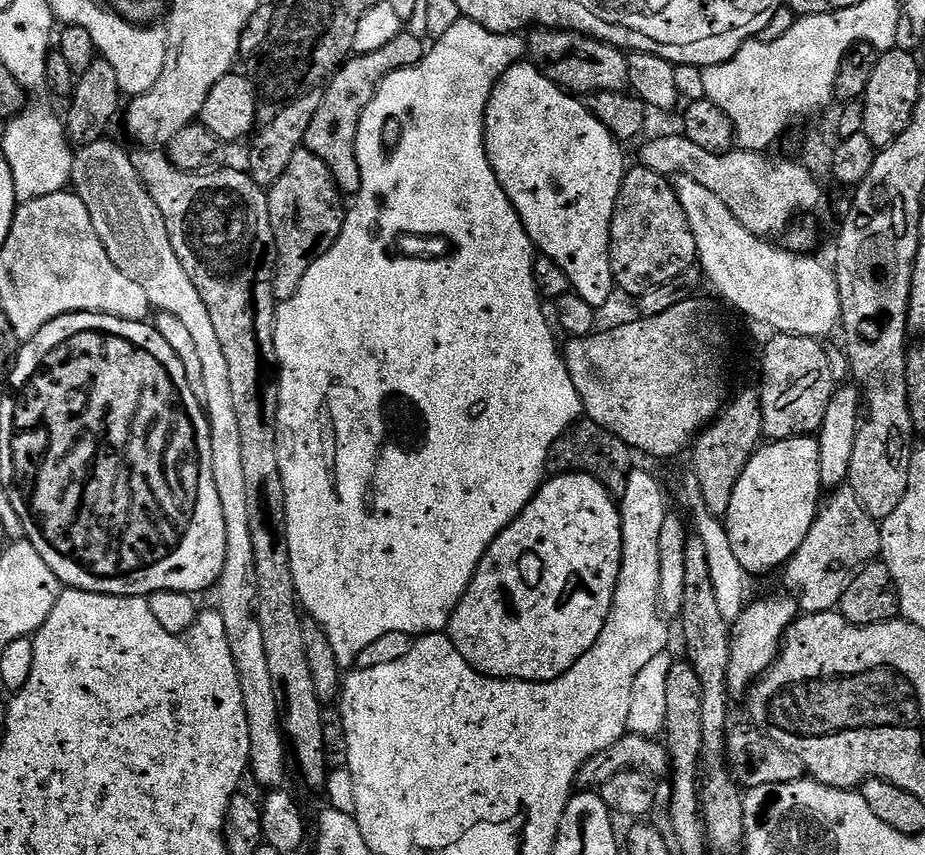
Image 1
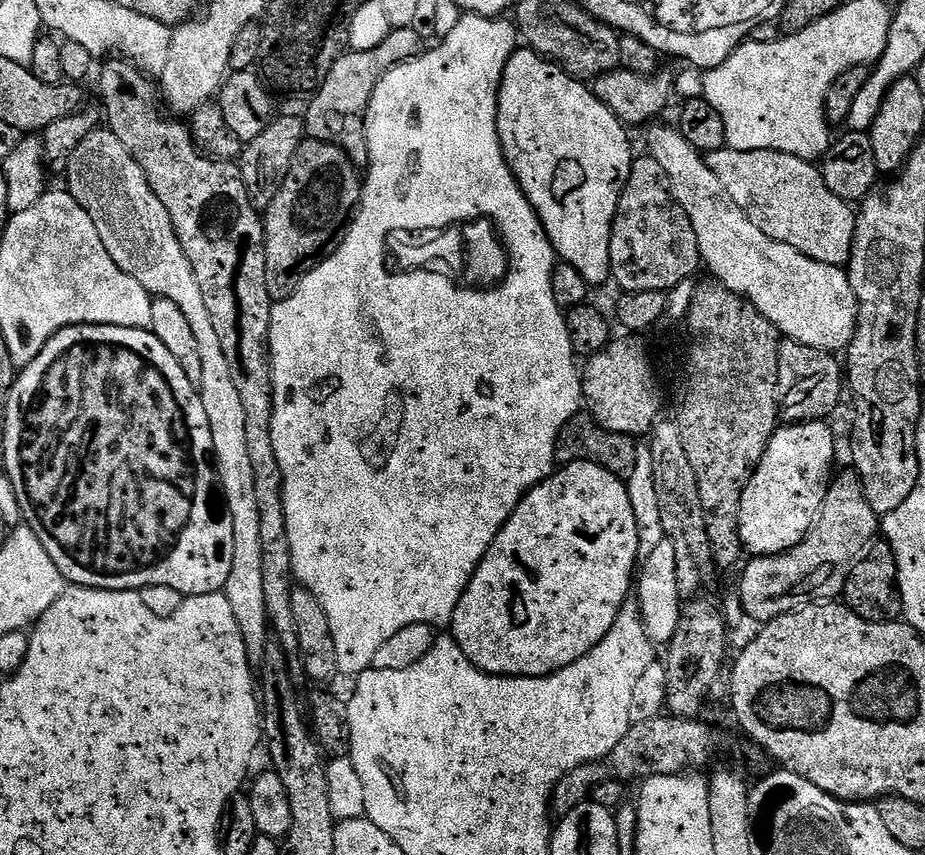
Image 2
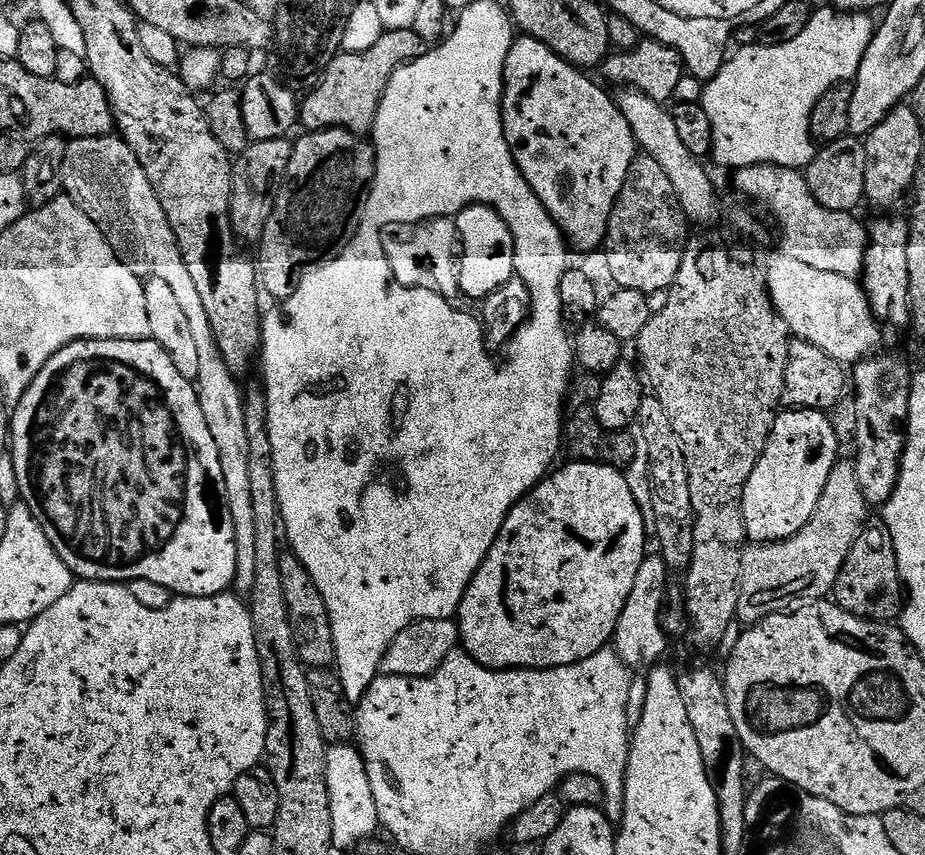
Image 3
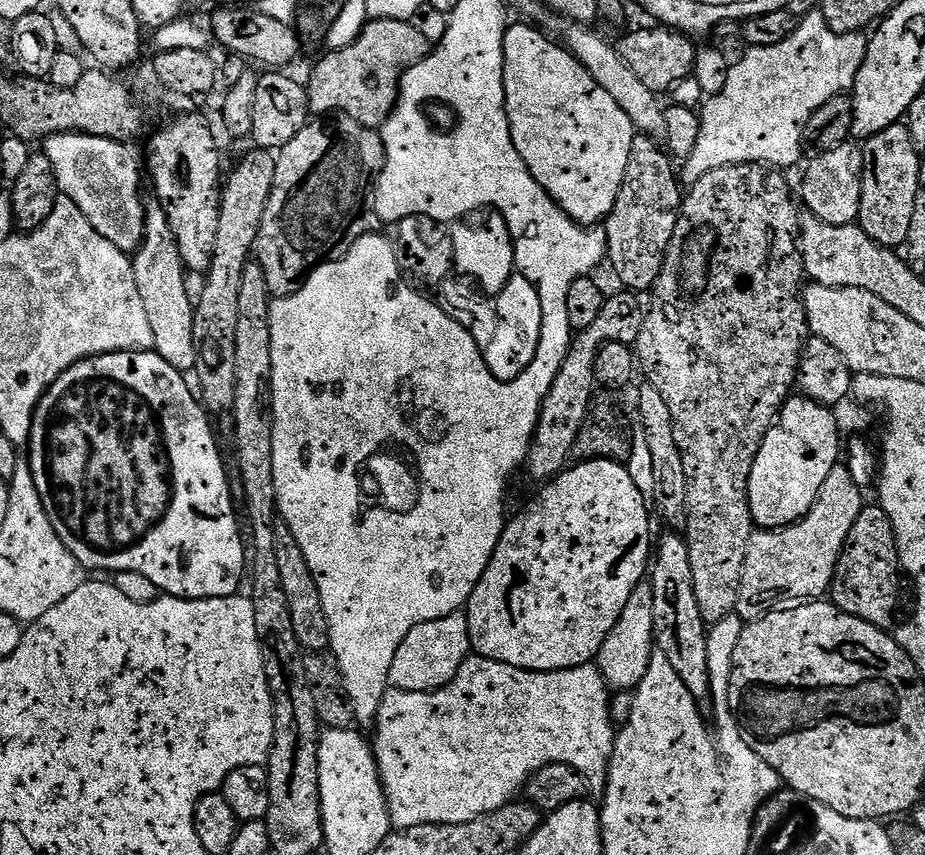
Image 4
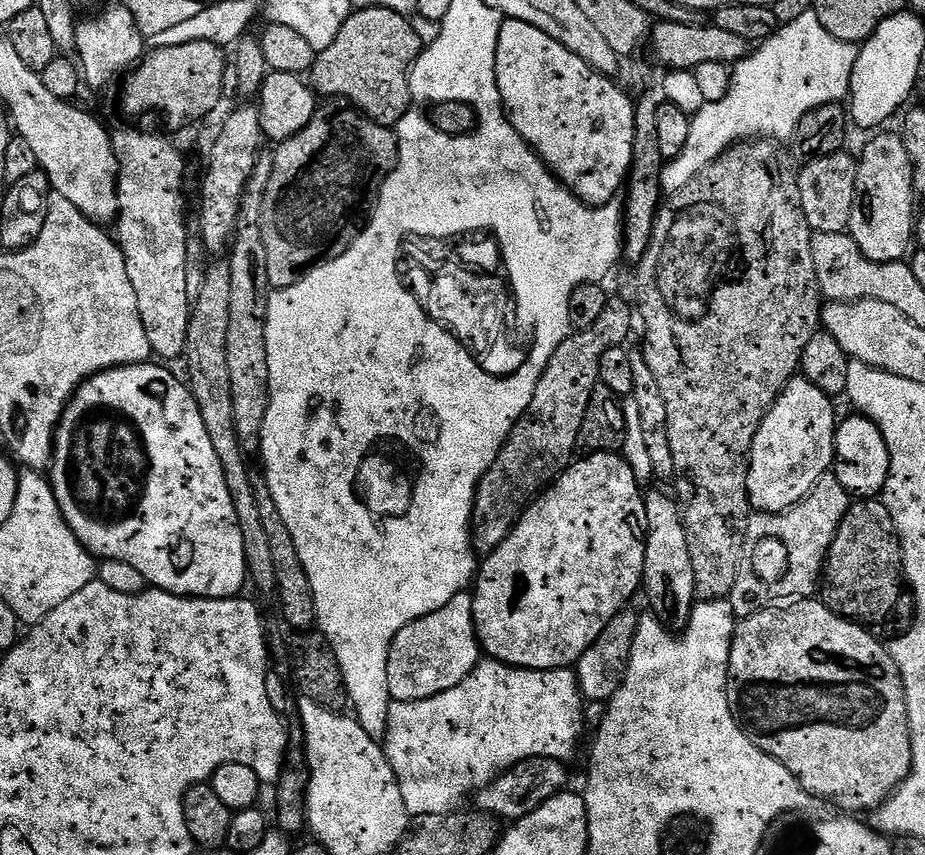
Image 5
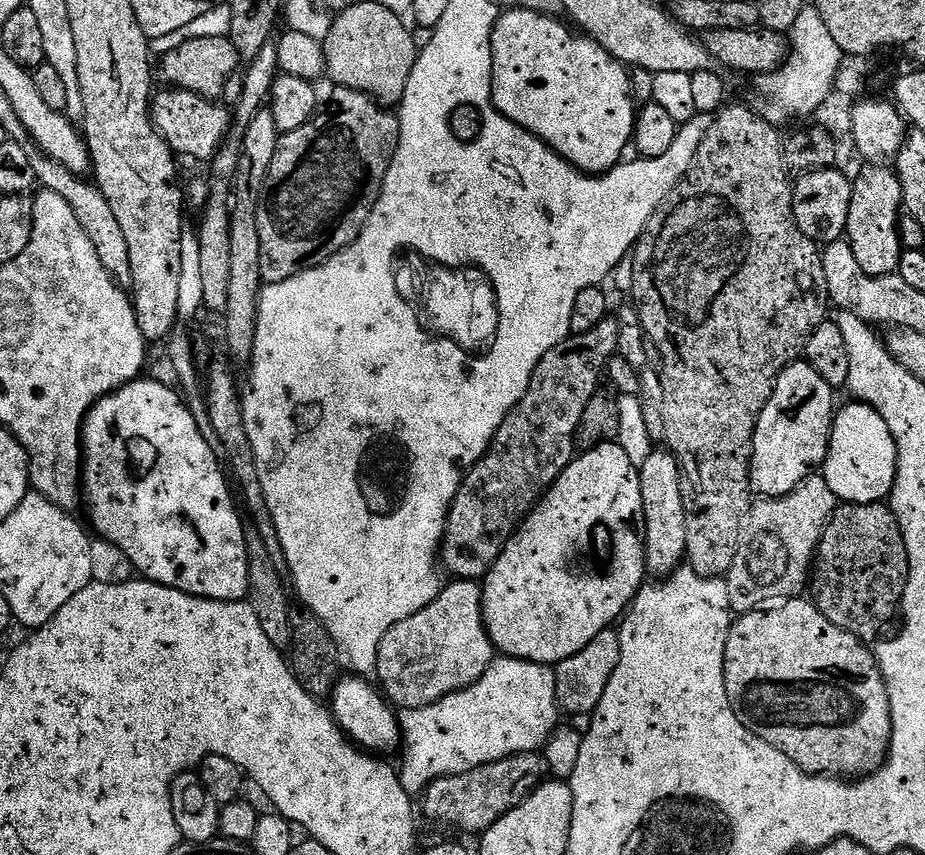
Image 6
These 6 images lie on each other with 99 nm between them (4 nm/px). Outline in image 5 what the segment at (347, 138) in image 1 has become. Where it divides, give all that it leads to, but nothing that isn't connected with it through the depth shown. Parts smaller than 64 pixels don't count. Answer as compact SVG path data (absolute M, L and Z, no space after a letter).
M380 8L356 10L346 18L346 26L338 30L338 38L334 38L334 43L316 54L310 69L310 84L321 97L347 102L363 116L378 122L378 126L395 129L409 108L413 107L408 78L421 51L418 34L414 32L412 21L407 15Z

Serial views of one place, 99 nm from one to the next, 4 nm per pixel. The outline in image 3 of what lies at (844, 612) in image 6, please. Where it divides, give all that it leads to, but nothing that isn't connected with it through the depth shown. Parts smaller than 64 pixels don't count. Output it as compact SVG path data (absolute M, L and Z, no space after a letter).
M869 523L858 542L854 542L831 595L841 608L863 620L892 622L899 617L906 600L906 589L900 578L898 558L894 542L890 538L890 530L885 528L883 523Z

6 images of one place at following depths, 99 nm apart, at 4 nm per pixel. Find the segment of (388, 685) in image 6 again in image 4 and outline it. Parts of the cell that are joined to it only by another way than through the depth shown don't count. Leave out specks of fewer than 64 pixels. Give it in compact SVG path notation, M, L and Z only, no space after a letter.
M463 611L450 614L446 618L422 622L418 626L414 626L414 630L410 630L410 634L406 634L406 638L402 638L402 646L398 646L398 654L394 654L394 662L390 662L388 683L398 690L410 690L411 692L433 692L439 688L445 688L454 678L454 674L458 674L462 662L468 659L471 652L468 617Z

